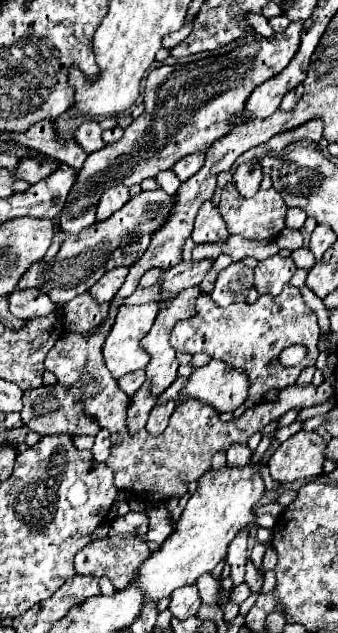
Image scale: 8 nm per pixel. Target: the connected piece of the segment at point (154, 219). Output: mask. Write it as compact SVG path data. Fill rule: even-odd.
M163 189L155 191L141 191L135 197L131 197L123 209L113 213L105 221L97 221L91 227L83 229L81 233L69 233L65 235L59 253L49 263L35 263L27 275L17 283L17 289L37 287L43 293L47 293L55 303L67 303L73 297L85 293L91 285L97 283L105 275L105 263L109 255L117 249L121 237L125 235L153 235L171 215L175 207L175 195L167 195Z

